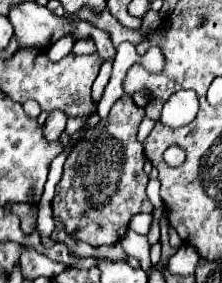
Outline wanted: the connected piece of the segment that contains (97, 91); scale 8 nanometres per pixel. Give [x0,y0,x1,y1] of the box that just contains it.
[92,60,113,105]

